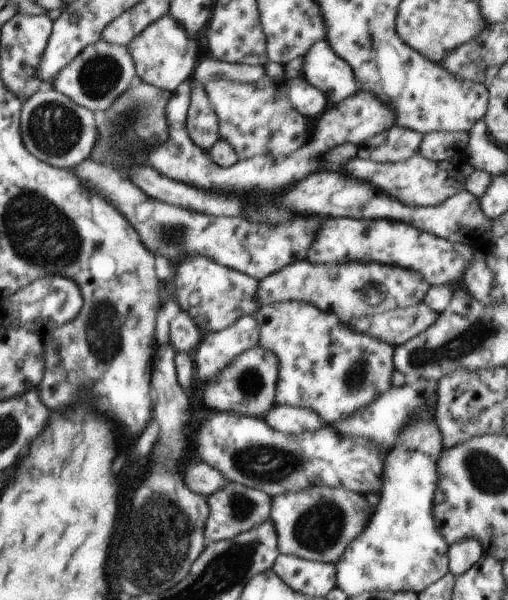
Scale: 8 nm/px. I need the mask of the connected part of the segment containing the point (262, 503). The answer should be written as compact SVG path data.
M227 482L227 484L207 497L210 508L204 536L207 542L217 542L233 538L242 532L263 524L270 518L272 497L262 490L251 488L241 483Z

